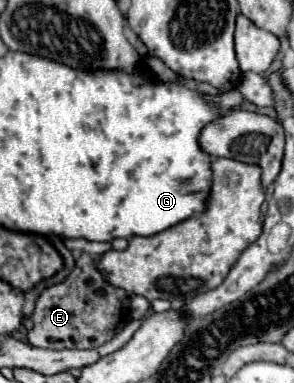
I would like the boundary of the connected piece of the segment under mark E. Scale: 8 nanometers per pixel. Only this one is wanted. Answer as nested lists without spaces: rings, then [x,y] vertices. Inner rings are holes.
[[[82,252],[70,276],[46,288],[38,300],[32,314],[32,330],[28,332],[28,342],[36,348],[50,350],[90,350],[98,348],[110,338],[114,338],[130,320],[130,294],[116,290],[104,282],[102,274],[96,268],[96,262],[90,254]]]

